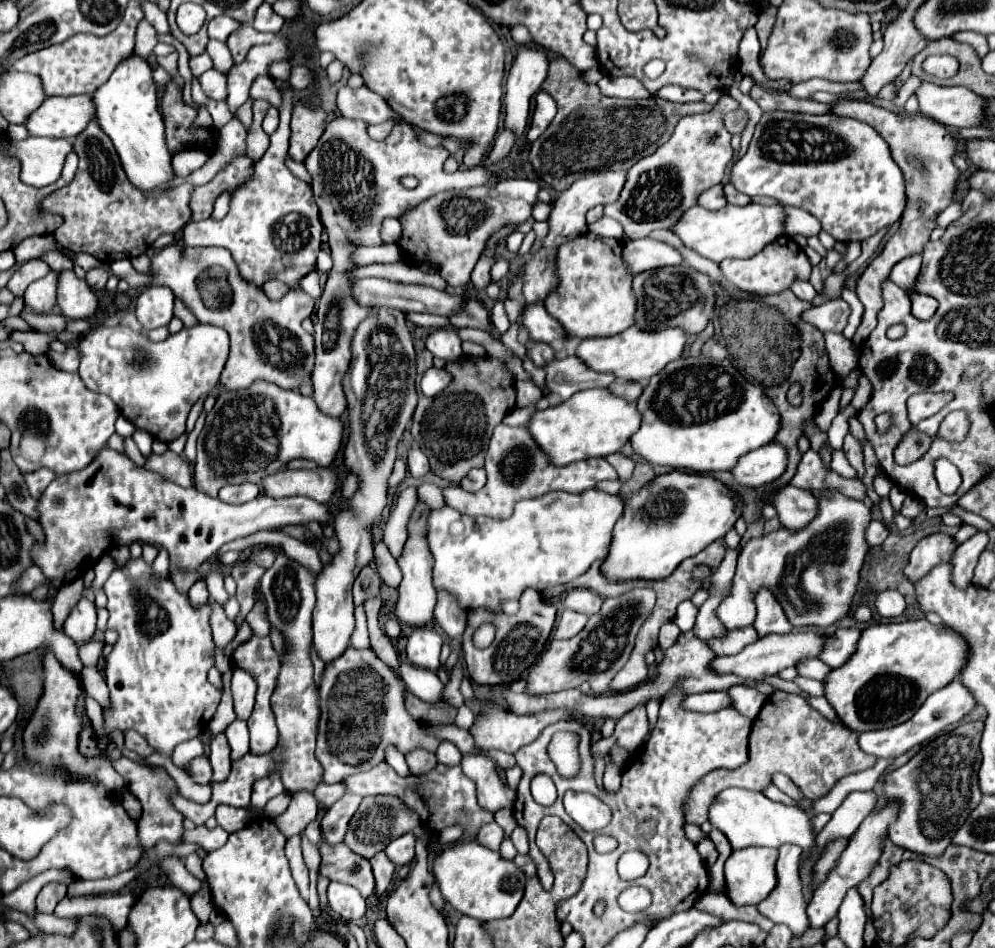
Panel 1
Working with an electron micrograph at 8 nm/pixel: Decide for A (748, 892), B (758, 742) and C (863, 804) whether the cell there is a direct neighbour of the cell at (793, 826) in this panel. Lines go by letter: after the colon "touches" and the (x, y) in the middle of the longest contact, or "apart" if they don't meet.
A: touches (755, 845)
B: touches (727, 788)
C: touches (816, 843)

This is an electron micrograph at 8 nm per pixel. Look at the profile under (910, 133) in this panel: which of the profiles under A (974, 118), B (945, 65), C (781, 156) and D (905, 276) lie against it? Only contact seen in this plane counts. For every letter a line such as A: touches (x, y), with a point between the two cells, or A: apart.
A: touches (936, 120)
B: apart
C: touches (889, 149)
D: touches (901, 260)

